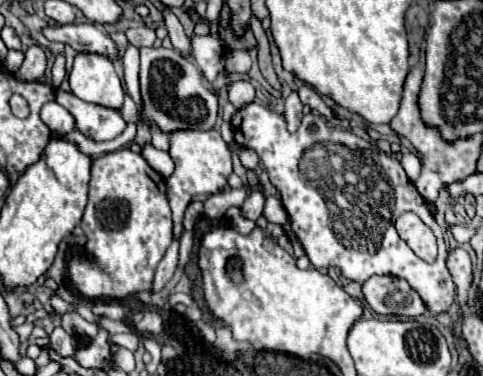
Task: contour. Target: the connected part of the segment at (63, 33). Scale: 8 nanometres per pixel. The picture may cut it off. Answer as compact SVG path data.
M91 22L45 28L45 38L53 42L69 44L75 52L81 54L99 54L99 56L107 56L109 60L119 58L119 48L111 40L111 36L101 32Z

